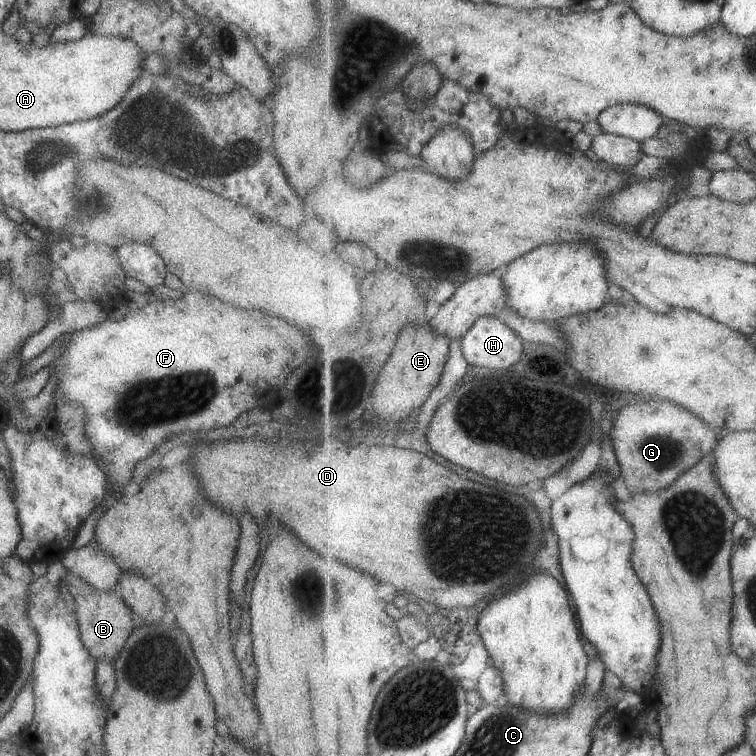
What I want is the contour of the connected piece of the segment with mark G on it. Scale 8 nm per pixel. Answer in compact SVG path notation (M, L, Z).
M659 398L625 406L608 431L613 436L622 476L631 494L665 491L705 456L709 456L718 443L717 432L707 422L681 405Z

